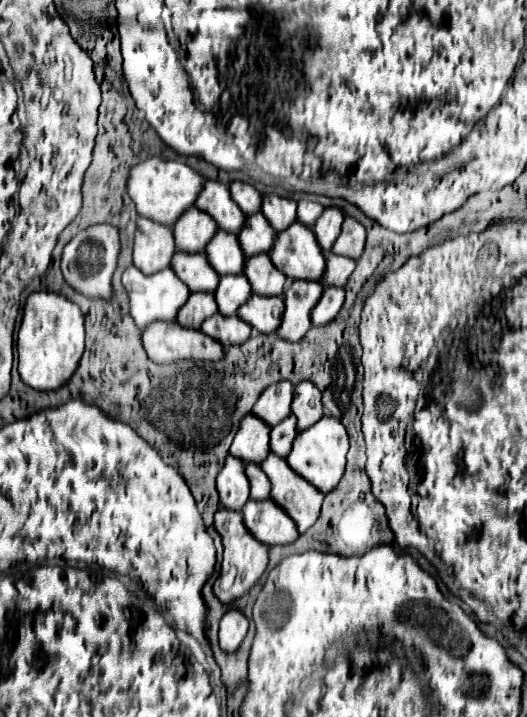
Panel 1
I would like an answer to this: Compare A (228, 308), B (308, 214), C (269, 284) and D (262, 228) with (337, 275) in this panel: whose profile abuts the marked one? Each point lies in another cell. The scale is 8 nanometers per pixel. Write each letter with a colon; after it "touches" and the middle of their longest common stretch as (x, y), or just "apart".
A: apart
B: apart
C: apart
D: apart

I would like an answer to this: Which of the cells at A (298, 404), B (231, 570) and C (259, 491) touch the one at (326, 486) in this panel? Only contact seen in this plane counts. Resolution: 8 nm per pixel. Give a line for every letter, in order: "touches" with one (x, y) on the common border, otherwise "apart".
A: touches (311, 426)
B: apart
C: apart

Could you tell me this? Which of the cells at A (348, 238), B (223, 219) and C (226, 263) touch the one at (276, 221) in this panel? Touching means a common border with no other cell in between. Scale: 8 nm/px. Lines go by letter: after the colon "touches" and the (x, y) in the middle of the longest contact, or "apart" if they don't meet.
A: apart
B: apart
C: apart

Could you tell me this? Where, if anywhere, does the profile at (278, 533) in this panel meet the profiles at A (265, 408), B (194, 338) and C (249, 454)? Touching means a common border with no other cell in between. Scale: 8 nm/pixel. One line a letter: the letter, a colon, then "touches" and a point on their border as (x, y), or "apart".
A: apart
B: apart
C: apart

